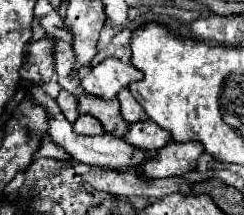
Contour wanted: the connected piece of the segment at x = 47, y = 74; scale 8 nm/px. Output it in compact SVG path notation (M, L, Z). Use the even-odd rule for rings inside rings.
M39 39L35 43L29 45L27 49L27 57L25 57L27 65L37 65L39 67L39 75L41 75L41 85L49 83L55 63L53 63L53 43L49 39Z

